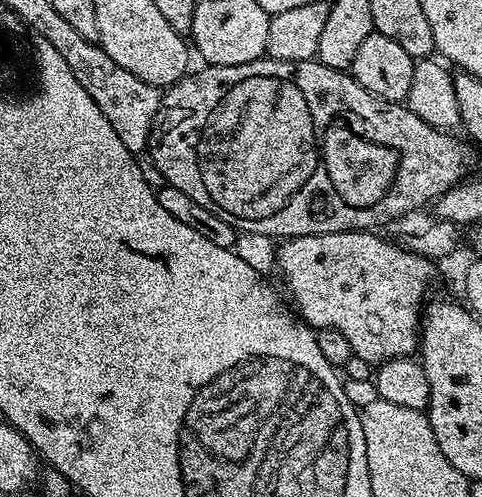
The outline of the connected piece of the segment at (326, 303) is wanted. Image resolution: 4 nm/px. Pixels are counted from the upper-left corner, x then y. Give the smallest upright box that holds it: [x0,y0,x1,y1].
[276,231,436,367]

